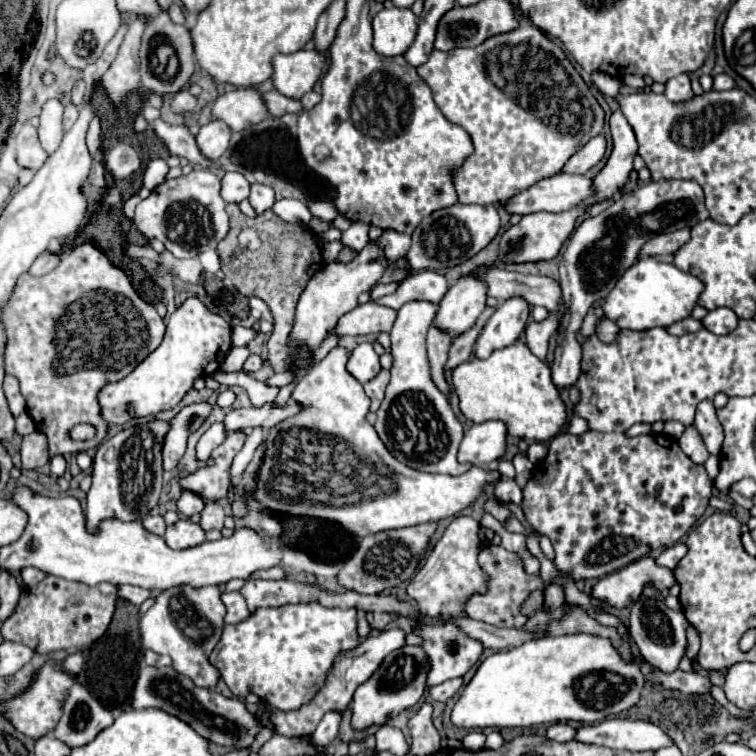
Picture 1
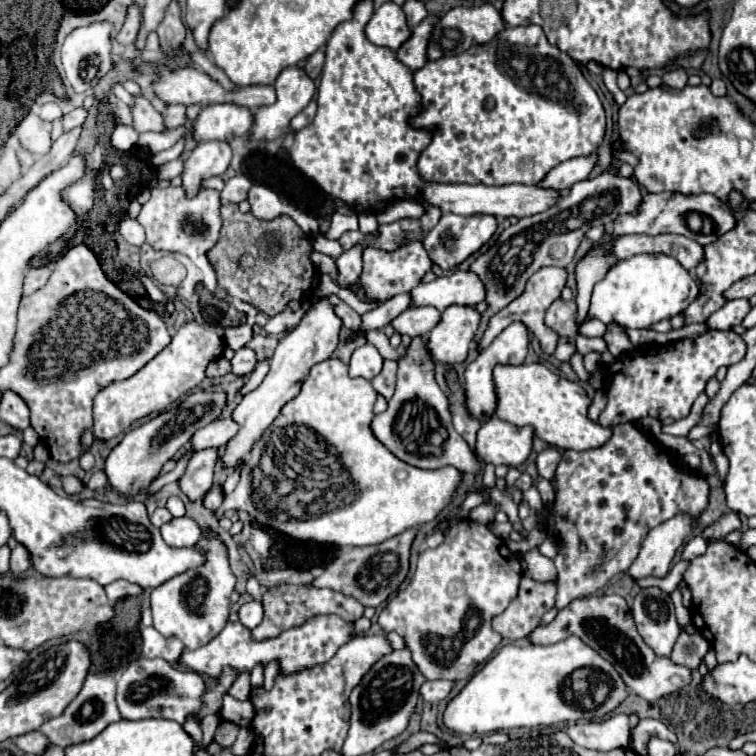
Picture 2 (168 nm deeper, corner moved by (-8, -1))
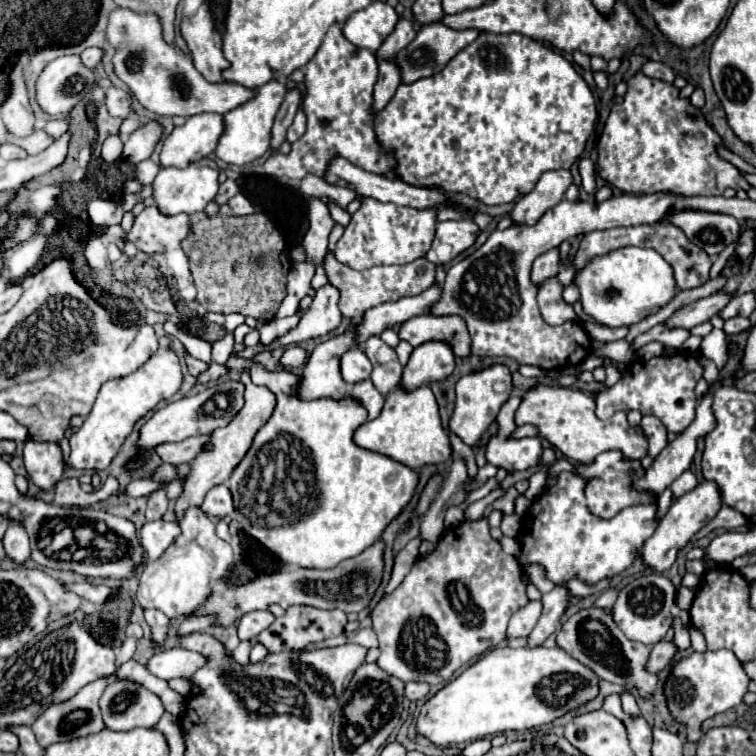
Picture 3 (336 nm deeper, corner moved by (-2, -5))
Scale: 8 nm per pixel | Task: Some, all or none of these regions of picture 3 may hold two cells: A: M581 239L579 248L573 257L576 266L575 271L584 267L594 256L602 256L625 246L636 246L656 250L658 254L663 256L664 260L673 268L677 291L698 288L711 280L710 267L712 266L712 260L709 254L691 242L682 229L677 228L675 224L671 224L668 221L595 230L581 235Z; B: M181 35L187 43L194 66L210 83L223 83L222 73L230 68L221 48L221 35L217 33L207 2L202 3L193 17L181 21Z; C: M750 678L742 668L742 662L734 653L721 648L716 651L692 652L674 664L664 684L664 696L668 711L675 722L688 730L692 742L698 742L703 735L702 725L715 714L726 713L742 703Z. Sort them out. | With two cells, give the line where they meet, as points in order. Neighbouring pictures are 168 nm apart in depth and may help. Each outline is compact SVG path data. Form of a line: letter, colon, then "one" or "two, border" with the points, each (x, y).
A: one
B: one
C: one

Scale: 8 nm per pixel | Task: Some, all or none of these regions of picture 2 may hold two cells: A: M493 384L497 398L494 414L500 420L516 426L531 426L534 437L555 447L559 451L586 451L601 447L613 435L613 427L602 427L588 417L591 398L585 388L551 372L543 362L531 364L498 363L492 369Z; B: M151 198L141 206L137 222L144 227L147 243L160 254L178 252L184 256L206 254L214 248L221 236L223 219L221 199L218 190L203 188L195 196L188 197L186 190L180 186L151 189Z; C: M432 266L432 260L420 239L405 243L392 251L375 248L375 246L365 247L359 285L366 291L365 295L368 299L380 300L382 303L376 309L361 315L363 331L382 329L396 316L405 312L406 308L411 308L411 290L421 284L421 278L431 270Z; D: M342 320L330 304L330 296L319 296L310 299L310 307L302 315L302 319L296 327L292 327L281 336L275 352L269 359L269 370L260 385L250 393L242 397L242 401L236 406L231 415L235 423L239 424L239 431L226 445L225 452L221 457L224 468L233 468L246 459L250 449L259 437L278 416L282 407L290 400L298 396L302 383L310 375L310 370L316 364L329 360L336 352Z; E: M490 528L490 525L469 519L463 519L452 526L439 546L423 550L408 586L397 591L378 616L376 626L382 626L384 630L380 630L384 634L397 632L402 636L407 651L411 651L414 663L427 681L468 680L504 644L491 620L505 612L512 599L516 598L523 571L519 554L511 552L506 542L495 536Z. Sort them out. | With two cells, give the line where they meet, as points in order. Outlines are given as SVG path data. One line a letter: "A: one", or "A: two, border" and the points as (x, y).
A: one
B: one
C: two, border (410, 292), (404, 291), (395, 294), (382, 302)
D: one
E: one

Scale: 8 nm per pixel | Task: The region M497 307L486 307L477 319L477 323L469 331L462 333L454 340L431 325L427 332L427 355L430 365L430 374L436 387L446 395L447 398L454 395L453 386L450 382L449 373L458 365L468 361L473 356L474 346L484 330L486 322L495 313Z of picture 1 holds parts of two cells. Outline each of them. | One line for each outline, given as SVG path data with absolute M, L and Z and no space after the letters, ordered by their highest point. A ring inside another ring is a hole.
M486 307L477 319L477 323L472 326L469 331L462 333L458 338L454 338L451 342L449 350L448 362L445 365L445 372L450 373L461 363L468 361L473 356L474 346L480 336L480 332L484 330L486 322L495 313L497 307Z
M434 324L431 325L427 332L427 355L432 381L434 381L436 387L438 387L440 392L446 395L447 398L454 395L449 373L445 372L445 365L446 362L448 362L452 340L447 333L436 329Z

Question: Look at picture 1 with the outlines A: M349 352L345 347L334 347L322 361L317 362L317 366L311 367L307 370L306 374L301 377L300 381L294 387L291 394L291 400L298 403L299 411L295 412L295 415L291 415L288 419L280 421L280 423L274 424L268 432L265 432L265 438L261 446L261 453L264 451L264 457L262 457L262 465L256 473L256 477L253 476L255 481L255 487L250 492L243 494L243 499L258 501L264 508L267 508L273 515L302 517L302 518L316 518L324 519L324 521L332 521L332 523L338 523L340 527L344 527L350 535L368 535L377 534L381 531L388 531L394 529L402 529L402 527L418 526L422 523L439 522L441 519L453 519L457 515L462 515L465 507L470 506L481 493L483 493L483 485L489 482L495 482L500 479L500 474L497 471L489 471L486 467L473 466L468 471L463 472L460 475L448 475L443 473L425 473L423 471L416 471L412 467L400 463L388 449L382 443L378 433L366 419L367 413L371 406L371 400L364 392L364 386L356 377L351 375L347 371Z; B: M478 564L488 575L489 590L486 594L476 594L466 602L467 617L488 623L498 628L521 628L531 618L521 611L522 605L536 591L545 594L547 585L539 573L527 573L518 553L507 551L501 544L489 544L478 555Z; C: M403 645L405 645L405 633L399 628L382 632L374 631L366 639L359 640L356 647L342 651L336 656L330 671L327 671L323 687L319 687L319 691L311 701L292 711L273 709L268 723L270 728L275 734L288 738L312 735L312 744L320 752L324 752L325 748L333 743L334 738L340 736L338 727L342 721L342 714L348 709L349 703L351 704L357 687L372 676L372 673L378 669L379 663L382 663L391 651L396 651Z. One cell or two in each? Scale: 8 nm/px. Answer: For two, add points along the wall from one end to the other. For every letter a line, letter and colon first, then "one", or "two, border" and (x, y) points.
A: one
B: one
C: two, border (341, 714), (329, 710), (319, 721), (312, 734)

